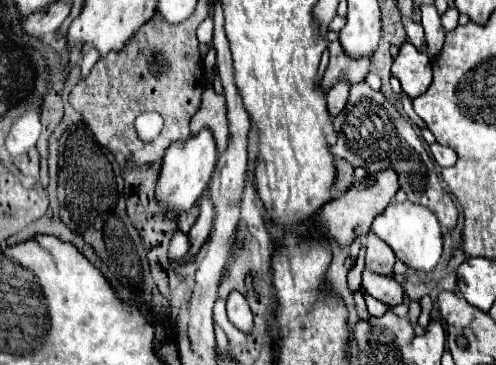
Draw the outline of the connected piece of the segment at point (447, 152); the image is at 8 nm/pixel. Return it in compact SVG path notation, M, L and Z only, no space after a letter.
M432 144L430 150L432 150L434 160L436 160L442 168L448 168L448 166L452 166L452 164L456 162L456 152L454 152L452 148L446 148L446 146L440 146L440 144Z

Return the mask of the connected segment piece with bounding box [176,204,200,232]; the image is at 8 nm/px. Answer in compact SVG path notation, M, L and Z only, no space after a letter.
M196 204L196 208L190 208L190 210L186 210L186 212L180 212L178 214L178 230L182 230L182 232L188 232L192 226L194 226L194 222L198 220L198 216L200 216L200 204Z

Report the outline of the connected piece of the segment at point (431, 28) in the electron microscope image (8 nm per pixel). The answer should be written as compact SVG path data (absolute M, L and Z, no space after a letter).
M422 6L422 26L426 34L426 54L430 58L436 58L444 46L444 34L446 30L440 24L440 14L434 6Z

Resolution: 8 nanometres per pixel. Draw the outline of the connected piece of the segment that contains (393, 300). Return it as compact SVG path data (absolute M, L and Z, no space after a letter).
M364 270L362 284L372 298L380 300L386 306L398 306L398 304L404 302L404 288L396 278L378 276L378 274Z

